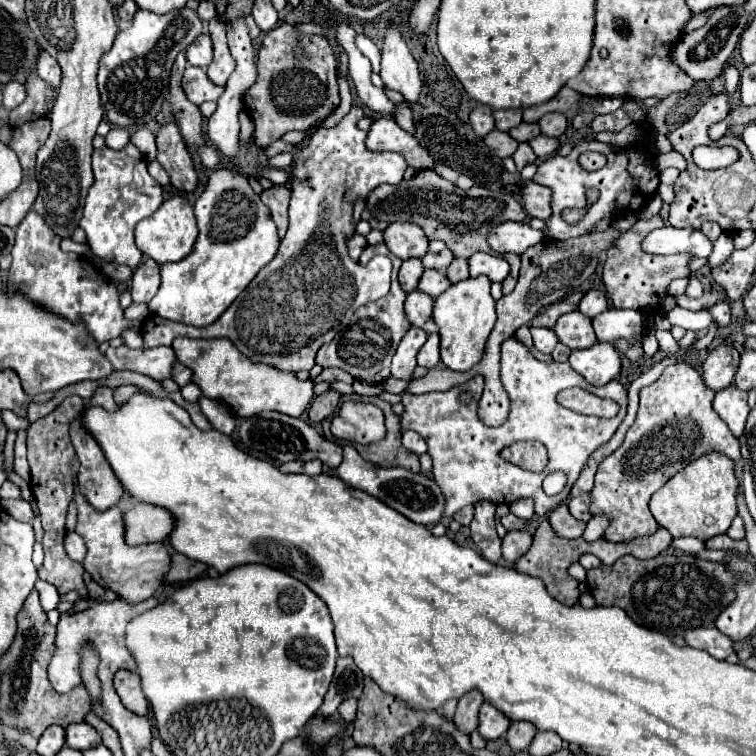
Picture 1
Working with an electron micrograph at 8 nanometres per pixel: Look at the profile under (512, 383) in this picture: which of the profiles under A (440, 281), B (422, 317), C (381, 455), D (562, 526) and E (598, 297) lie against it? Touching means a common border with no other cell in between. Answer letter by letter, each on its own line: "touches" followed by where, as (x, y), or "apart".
A: apart
B: apart
C: touches (400, 423)
D: touches (555, 507)
E: apart

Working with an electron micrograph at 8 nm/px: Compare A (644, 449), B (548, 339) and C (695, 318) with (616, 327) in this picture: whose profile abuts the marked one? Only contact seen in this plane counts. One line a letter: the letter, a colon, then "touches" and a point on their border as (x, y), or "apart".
A: apart
B: apart
C: apart

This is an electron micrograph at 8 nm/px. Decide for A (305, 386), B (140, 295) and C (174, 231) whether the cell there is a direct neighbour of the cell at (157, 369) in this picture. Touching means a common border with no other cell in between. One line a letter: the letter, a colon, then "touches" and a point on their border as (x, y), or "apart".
A: touches (174, 353)
B: apart
C: apart

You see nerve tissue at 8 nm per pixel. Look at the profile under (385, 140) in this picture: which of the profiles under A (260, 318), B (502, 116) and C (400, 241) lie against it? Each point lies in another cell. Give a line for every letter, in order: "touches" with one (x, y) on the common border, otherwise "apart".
A: touches (385, 150)
B: apart
C: apart

